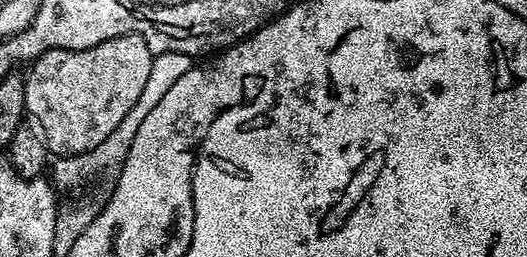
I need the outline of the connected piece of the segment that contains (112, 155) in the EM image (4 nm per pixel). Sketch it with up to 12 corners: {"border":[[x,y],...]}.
{"border":[[189,54],[153,55],[140,100],[104,141],[59,157],[60,185],[78,186],[121,167],[140,124],[192,69]]}

